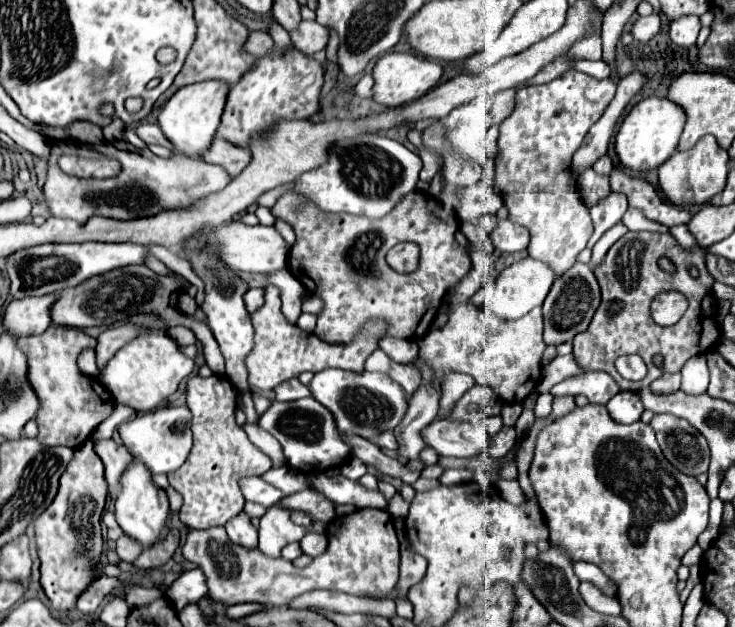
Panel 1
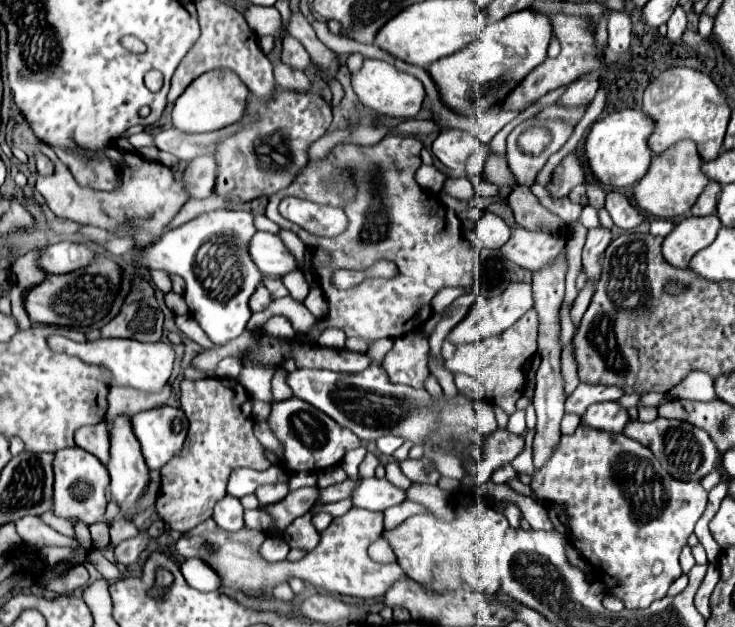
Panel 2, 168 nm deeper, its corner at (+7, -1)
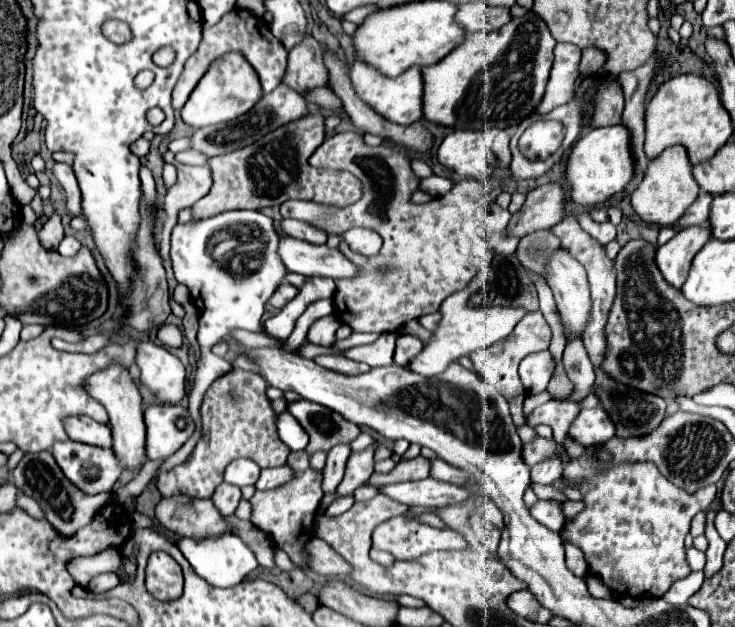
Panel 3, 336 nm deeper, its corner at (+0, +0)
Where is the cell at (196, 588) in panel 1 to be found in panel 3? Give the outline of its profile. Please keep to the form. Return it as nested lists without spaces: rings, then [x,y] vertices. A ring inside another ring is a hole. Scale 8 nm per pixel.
[[[227,536],[227,538],[215,538],[215,542],[191,542],[189,538],[181,538],[177,542],[183,556],[189,560],[193,570],[211,586],[215,588],[233,588],[243,582],[243,578],[253,572],[259,564],[255,558],[255,552],[239,538],[239,536]]]

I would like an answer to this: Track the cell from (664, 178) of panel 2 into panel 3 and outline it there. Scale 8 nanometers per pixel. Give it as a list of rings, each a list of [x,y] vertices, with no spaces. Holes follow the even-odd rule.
[[[671,146],[663,150],[657,158],[649,160],[641,184],[631,194],[633,210],[645,220],[661,226],[675,226],[685,210],[695,202],[699,194],[699,184],[691,172],[691,160],[685,146]]]

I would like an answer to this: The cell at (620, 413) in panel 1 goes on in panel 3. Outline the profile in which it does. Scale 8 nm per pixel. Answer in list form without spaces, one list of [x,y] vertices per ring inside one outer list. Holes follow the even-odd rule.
[[[597,406],[591,410],[581,410],[579,418],[571,424],[569,434],[583,446],[593,446],[593,444],[603,444],[611,436],[615,436],[615,424],[611,422],[609,414]]]

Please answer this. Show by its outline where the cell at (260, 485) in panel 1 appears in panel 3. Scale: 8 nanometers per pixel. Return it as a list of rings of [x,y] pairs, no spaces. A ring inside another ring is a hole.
[[[241,458],[241,460],[231,462],[231,466],[227,466],[225,482],[233,484],[233,486],[239,486],[239,488],[253,486],[259,478],[259,472],[261,472],[261,468],[255,462],[251,462],[247,458]]]

